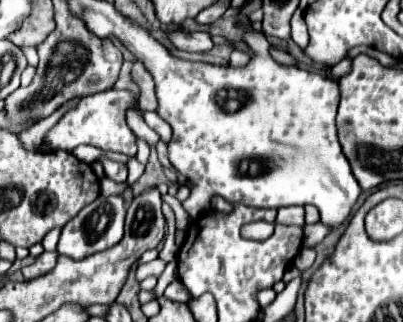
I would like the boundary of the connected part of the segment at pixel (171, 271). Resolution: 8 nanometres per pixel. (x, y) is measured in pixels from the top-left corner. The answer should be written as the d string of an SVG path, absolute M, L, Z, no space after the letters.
M170 261L170 263L166 265L164 273L158 277L158 285L156 285L156 289L154 289L156 299L158 299L158 297L162 297L164 289L166 289L166 287L176 279L176 277L178 277L178 273L176 273L176 261Z

